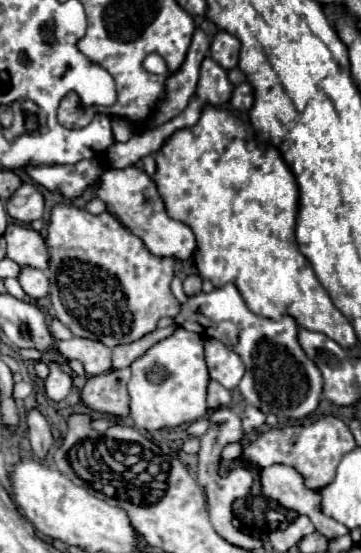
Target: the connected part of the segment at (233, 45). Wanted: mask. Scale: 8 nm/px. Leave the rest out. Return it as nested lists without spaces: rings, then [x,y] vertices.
[[[217,32],[211,42],[211,58],[225,70],[233,70],[239,62],[239,46],[239,40],[229,32]]]

